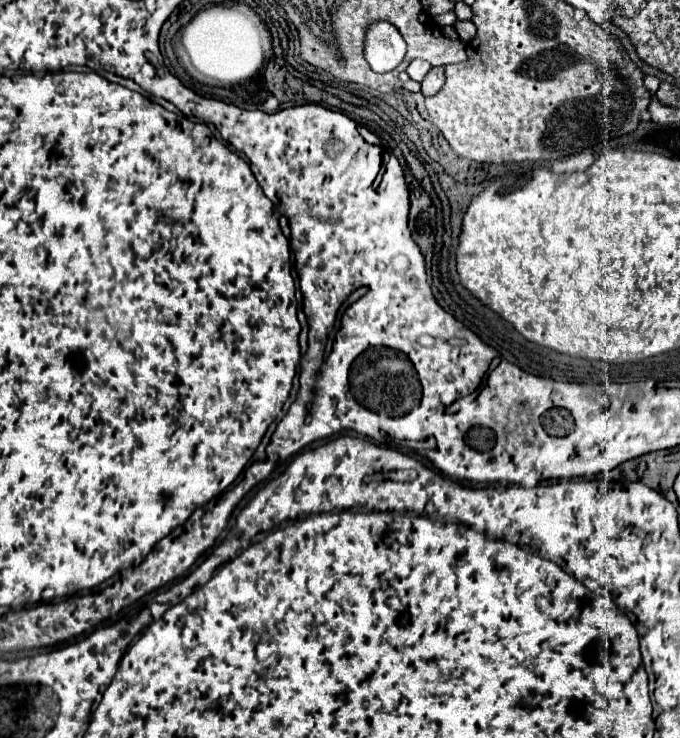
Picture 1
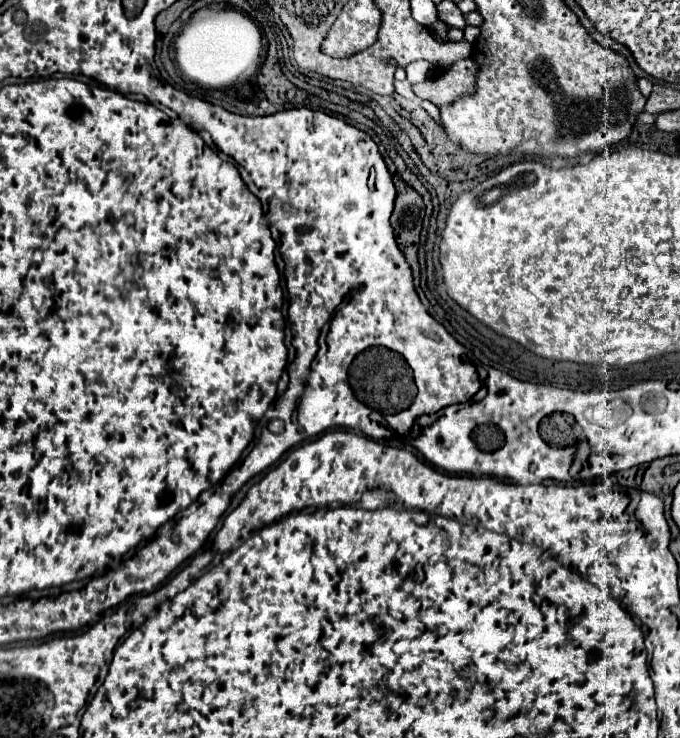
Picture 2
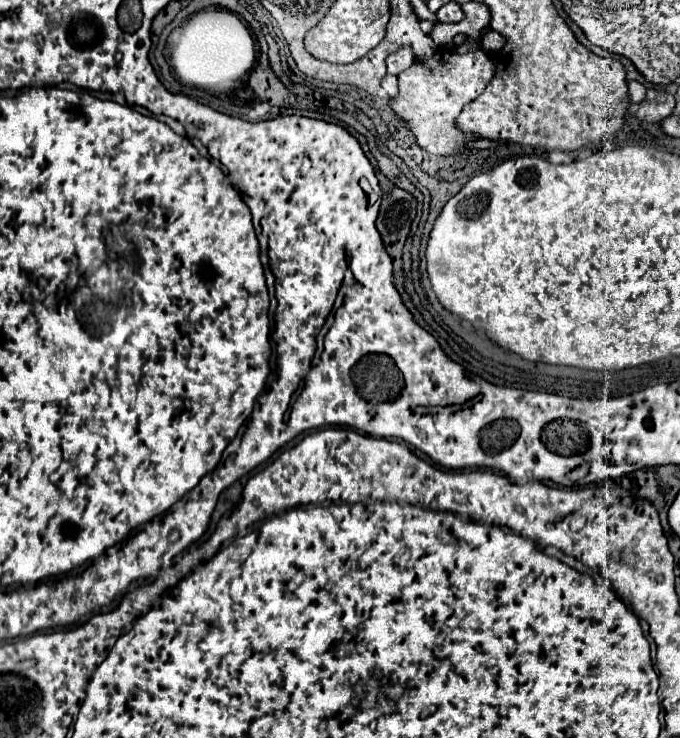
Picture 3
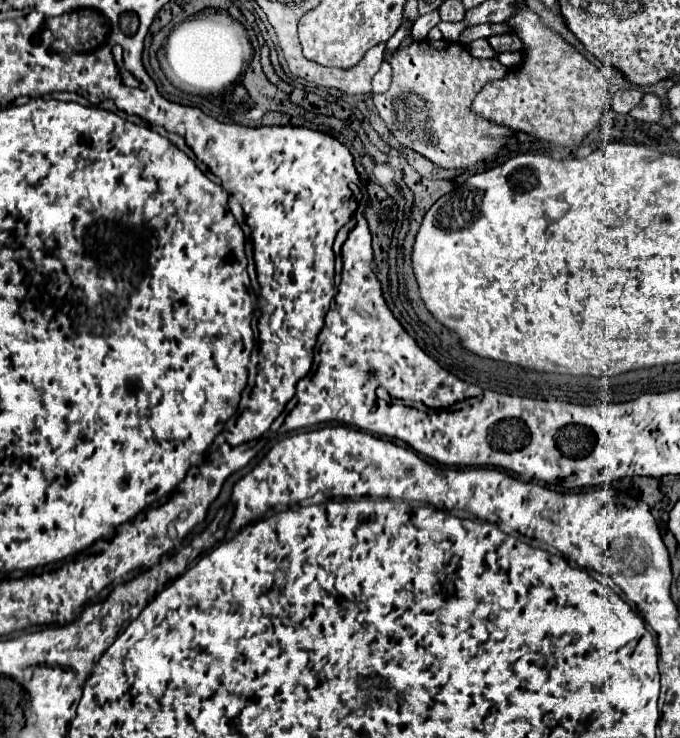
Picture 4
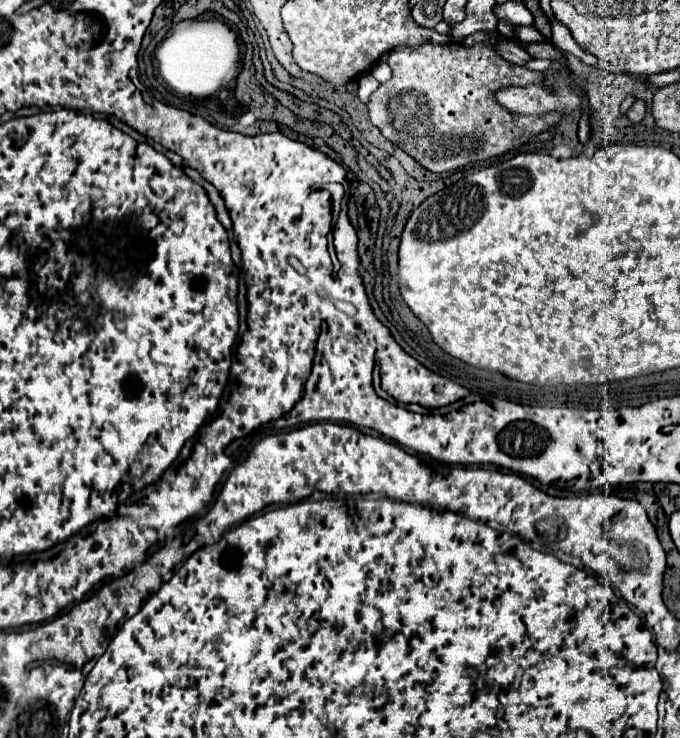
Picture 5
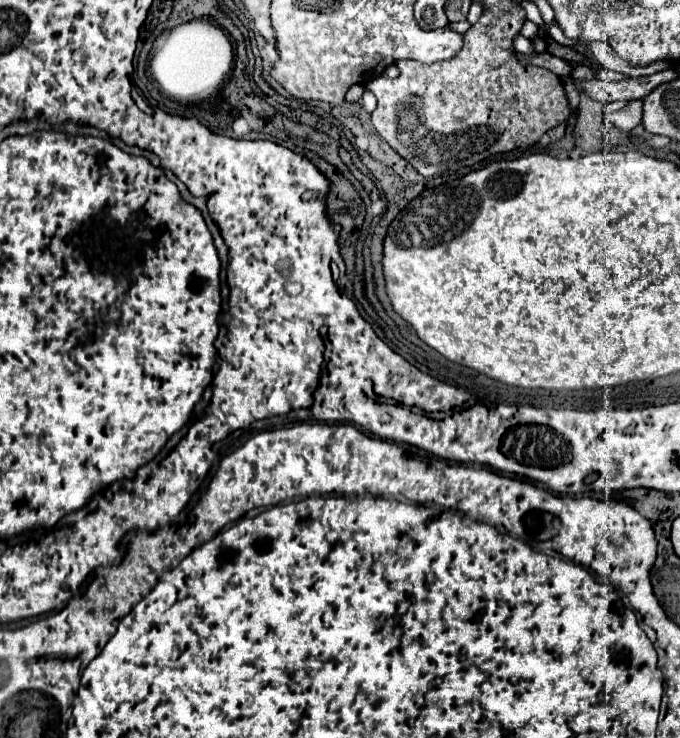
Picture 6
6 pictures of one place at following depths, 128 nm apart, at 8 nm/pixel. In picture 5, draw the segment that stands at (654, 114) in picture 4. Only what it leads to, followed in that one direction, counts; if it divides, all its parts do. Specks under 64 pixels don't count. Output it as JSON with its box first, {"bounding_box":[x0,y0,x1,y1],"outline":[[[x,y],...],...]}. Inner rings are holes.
{"bounding_box":[626,100,646,122],"outline":[[[636,100],[636,102],[630,106],[630,110],[626,112],[626,116],[628,116],[630,122],[642,122],[644,114],[646,114],[646,102],[644,102],[644,100]]]}

